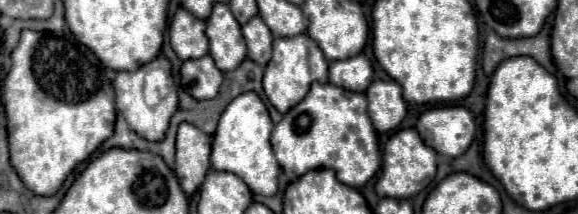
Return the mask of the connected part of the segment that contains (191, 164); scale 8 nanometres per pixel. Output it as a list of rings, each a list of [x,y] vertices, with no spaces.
[[[179,124],[175,152],[175,176],[187,196],[191,196],[209,170],[211,136],[195,128],[193,124]]]

